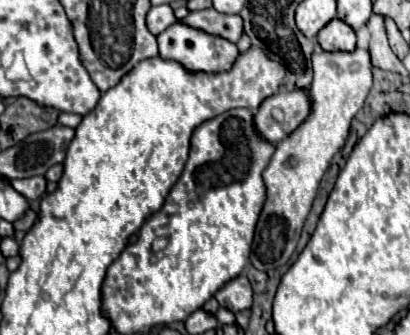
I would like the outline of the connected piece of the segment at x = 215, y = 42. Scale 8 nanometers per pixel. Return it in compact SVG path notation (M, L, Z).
M176 21L174 25L170 25L166 31L162 31L158 35L158 47L160 47L162 59L174 59L190 71L206 71L206 73L230 69L234 59L240 53L238 47L234 43L230 43L228 39L222 39L218 35L210 35L206 31L198 31L198 29L182 23L182 21Z

